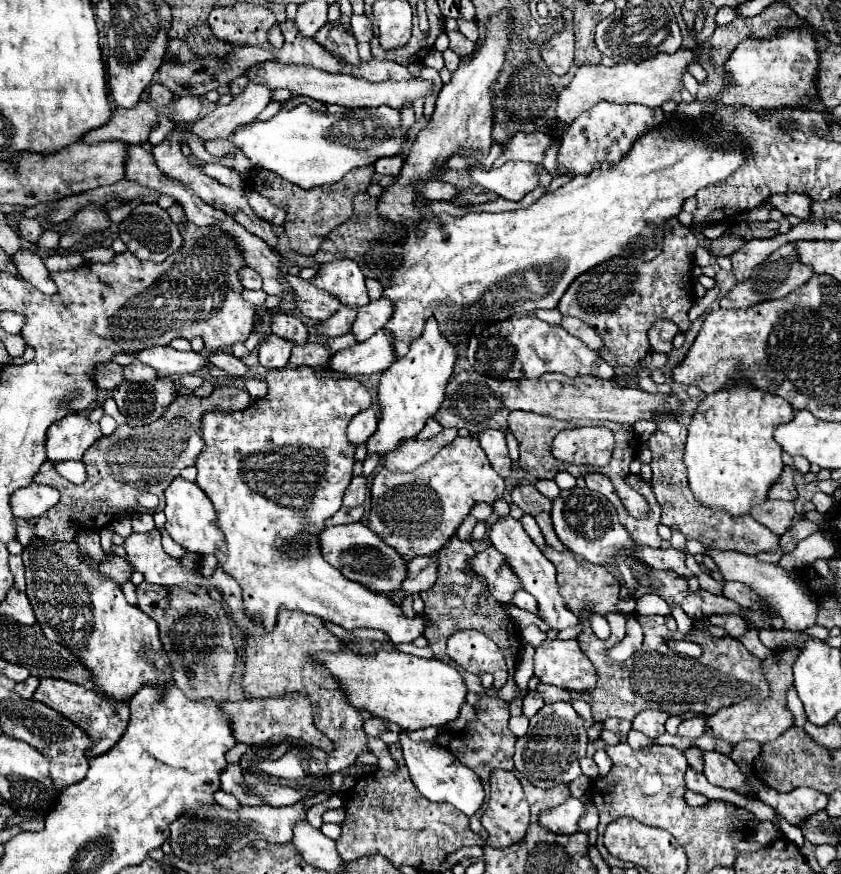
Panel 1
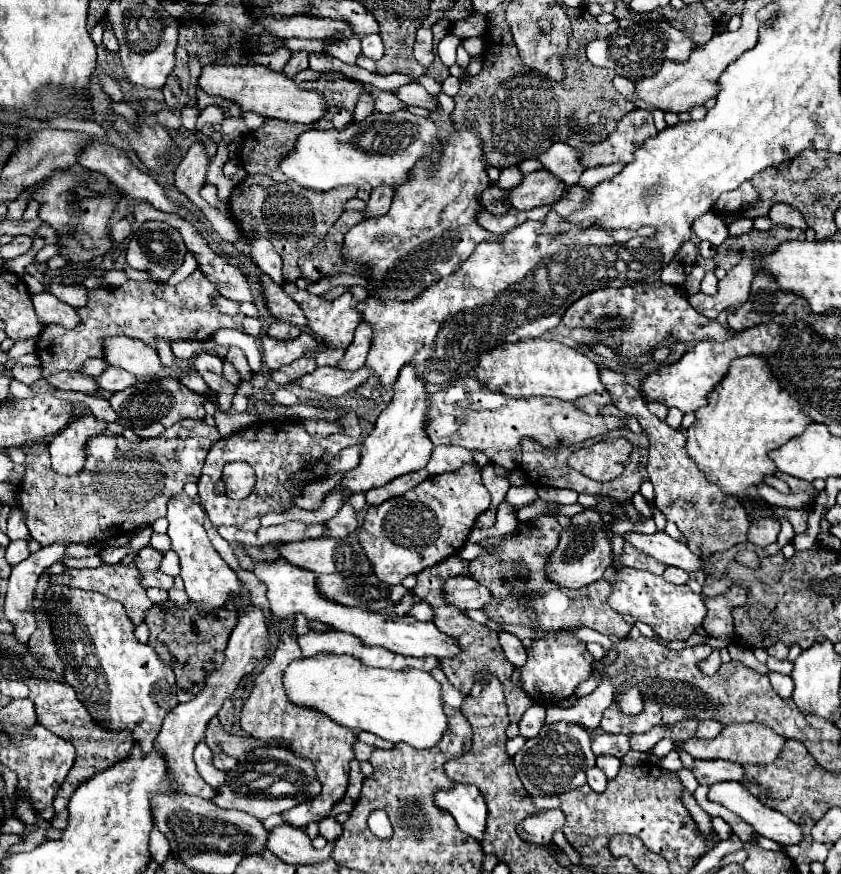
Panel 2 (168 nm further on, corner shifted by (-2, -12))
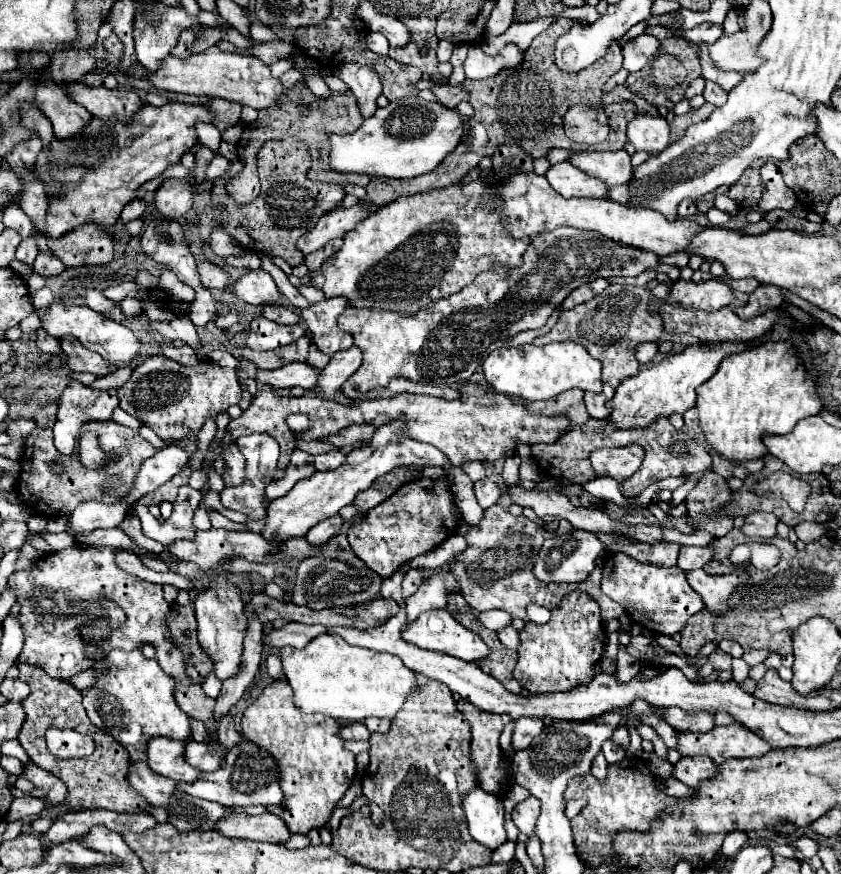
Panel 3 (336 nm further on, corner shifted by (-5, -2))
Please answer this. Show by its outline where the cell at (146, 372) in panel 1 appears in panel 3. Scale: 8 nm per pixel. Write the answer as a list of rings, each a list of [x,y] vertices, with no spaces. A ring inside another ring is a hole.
[[[72,335],[62,339],[62,349],[68,355],[66,365],[74,371],[74,373],[90,373],[94,377],[106,377],[110,375],[110,363],[106,363],[106,359],[102,359],[98,353],[88,351],[82,347],[82,343],[78,343],[78,339],[74,339]]]

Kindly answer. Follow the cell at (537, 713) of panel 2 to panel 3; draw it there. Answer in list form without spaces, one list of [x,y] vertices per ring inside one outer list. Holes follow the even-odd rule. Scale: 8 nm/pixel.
[[[522,717],[522,719],[518,719],[516,729],[512,733],[514,751],[526,749],[532,743],[532,739],[542,731],[542,727],[544,727],[544,723],[538,717]]]

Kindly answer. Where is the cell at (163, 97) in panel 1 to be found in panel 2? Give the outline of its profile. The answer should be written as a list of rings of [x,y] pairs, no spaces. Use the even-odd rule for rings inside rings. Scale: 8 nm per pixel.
[[[163,109],[163,111],[159,111],[159,115],[157,115],[157,121],[165,127],[165,129],[173,129],[173,131],[177,131],[179,127],[181,127],[181,117],[177,117],[173,111],[169,111],[169,109]]]

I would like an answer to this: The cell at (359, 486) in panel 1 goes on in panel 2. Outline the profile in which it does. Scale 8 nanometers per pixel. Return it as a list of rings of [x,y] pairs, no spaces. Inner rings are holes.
[[[343,503],[343,507],[339,509],[339,513],[325,523],[327,537],[339,537],[339,539],[343,539],[343,537],[351,535],[357,529],[357,525],[359,525],[357,513],[353,511],[353,507],[349,503]]]

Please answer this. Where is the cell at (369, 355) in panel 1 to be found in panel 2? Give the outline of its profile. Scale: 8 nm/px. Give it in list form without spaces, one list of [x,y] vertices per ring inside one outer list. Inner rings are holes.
[[[317,367],[313,373],[303,375],[301,379],[295,381],[295,385],[321,393],[325,397],[341,397],[355,387],[359,387],[363,381],[367,381],[371,371],[367,367],[355,371],[355,373],[343,373],[337,367]]]

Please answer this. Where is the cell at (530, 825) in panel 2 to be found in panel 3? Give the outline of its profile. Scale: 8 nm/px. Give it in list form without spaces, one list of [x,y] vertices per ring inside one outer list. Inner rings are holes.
[[[528,797],[526,801],[522,801],[522,803],[518,803],[518,805],[514,807],[514,811],[512,811],[512,821],[516,823],[516,827],[518,827],[522,833],[530,835],[530,833],[534,831],[534,827],[536,827],[538,815],[540,815],[540,803],[538,803],[538,799]]]

